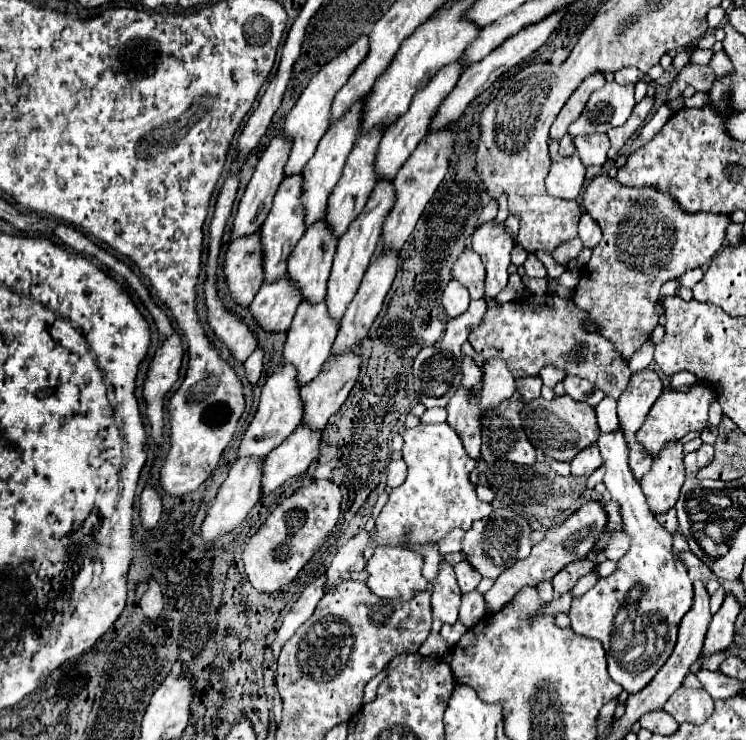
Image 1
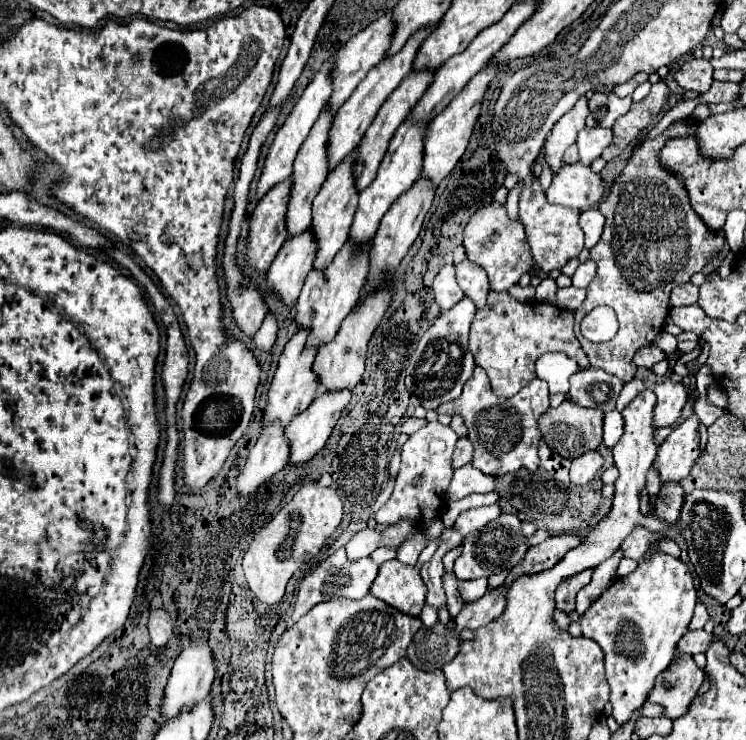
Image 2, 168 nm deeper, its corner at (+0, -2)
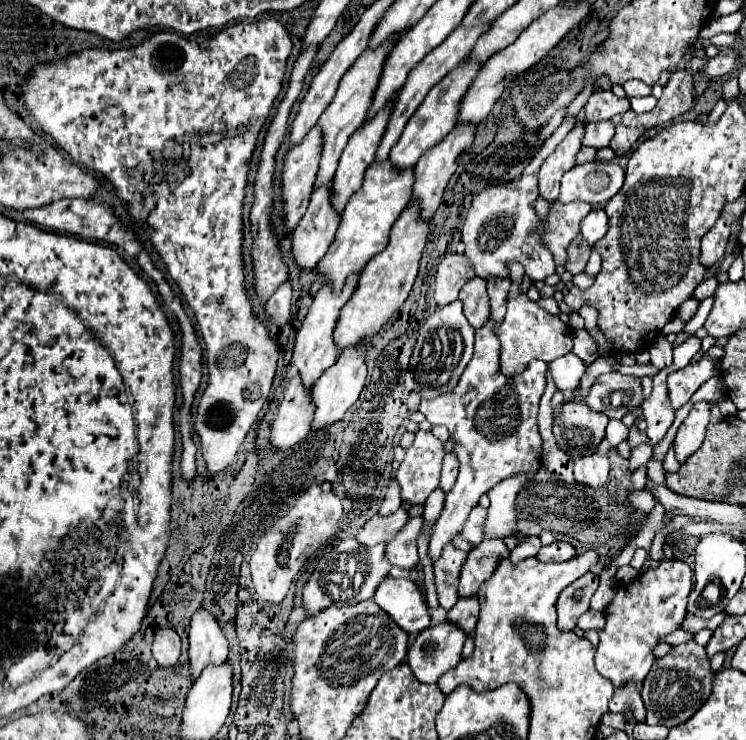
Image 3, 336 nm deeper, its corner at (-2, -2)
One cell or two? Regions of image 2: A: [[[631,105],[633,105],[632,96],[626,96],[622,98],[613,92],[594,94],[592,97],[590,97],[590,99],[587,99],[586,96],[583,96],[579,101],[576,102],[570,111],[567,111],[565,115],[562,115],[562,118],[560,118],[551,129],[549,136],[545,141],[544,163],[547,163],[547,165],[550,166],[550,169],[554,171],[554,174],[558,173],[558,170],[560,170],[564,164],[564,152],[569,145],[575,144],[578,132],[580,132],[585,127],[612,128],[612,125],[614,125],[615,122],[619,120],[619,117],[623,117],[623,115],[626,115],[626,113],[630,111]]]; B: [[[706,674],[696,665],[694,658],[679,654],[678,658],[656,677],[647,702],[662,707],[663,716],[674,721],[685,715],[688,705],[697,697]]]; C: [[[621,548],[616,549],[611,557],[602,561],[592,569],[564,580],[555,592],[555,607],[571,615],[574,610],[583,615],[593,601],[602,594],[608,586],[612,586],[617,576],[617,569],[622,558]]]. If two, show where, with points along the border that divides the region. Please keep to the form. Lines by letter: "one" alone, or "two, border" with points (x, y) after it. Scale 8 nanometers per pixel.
A: two, border (588, 99), (588, 113), (585, 118), (586, 126)
B: one
C: two, border (593, 570), (590, 580), (575, 596), (576, 609)

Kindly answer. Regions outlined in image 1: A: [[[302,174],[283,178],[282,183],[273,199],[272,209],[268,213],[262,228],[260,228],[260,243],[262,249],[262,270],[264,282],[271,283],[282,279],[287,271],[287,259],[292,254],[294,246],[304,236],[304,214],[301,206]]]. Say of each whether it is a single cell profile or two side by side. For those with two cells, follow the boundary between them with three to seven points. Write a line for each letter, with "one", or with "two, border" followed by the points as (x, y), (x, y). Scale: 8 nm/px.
A: one

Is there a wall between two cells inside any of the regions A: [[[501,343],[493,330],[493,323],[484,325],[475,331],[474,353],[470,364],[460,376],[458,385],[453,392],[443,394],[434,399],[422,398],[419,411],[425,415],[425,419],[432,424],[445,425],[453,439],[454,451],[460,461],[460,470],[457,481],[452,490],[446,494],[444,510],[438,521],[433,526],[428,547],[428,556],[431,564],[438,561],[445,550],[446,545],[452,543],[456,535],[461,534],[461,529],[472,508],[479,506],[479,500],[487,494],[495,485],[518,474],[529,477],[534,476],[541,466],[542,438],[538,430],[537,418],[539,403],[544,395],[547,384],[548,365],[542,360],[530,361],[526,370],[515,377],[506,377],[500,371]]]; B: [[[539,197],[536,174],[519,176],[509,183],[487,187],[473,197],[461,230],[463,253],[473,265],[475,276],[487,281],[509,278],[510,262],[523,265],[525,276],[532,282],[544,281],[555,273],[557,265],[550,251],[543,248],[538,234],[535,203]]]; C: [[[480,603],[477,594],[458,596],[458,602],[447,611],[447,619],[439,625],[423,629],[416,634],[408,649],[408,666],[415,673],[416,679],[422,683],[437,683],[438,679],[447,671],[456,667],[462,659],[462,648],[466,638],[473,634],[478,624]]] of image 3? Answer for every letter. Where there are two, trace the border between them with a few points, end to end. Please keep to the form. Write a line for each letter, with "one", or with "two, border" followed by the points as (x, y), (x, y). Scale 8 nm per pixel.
A: one
B: one
C: two, border (446, 620), (454, 621), (468, 635)

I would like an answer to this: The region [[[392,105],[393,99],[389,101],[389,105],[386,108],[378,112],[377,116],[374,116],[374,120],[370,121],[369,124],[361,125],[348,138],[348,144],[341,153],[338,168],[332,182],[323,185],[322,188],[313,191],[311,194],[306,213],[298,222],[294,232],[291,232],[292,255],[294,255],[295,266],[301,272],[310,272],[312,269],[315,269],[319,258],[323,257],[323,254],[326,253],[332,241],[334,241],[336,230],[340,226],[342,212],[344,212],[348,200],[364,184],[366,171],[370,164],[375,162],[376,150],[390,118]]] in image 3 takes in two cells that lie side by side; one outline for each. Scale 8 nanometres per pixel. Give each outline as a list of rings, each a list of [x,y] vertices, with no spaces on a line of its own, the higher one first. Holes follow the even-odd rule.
[[[393,99],[389,101],[389,105],[378,112],[377,116],[374,116],[374,120],[369,124],[361,125],[355,131],[350,138],[348,138],[348,144],[344,147],[339,160],[338,168],[334,174],[331,186],[329,189],[330,206],[334,209],[337,216],[341,216],[344,212],[344,208],[348,204],[350,197],[357,193],[361,185],[364,184],[364,177],[368,167],[372,162],[375,162],[375,154],[378,148],[378,144],[382,139],[388,119],[390,118],[392,111]]]
[[[329,183],[313,191],[306,213],[291,232],[292,255],[295,266],[301,272],[315,269],[319,258],[330,248],[340,226],[341,216],[337,216],[330,206],[330,186]]]

